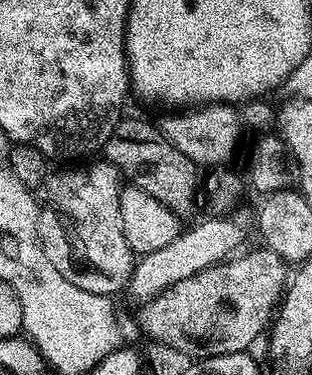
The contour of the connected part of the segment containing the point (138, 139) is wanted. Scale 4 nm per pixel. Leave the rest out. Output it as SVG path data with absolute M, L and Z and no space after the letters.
M121 118L114 134L102 149L106 160L115 166L135 187L146 190L150 198L158 198L176 216L187 218L196 208L196 192L202 188L202 172L182 150L178 150L160 134L159 127L148 120Z

